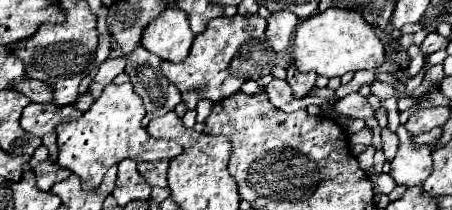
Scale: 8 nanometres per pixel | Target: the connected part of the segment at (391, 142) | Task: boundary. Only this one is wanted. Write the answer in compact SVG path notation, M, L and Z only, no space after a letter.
M383 129L381 137L383 137L383 151L385 151L385 157L387 157L387 159L393 159L395 153L397 153L397 145L399 145L397 135L395 135L393 131L389 131L389 129Z

